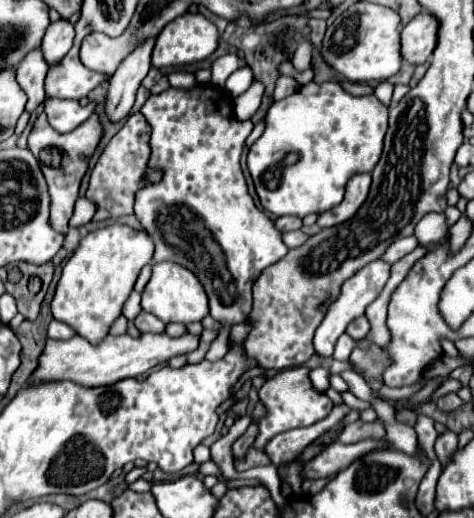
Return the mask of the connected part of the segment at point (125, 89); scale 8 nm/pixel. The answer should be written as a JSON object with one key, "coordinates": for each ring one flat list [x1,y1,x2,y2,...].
{"coordinates":[[155,37,145,39,145,43,135,47,123,59,123,63,117,67,115,75,111,77,109,95,107,95,107,103,105,103,105,111,111,121,119,121,129,115,129,111,135,103,135,91,151,69,153,45,155,45]]}

